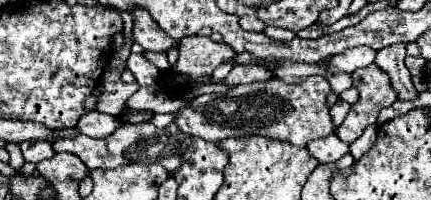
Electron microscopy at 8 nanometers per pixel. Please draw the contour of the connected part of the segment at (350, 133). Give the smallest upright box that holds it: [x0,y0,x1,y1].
[337,63,397,145]

